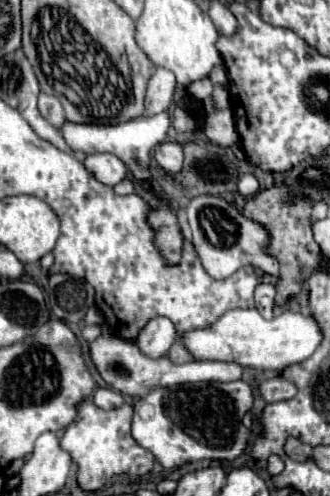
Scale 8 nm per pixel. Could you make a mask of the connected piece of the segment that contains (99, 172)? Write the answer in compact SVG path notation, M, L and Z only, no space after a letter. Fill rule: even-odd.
M87 154L83 166L105 186L115 186L127 178L125 164L113 154Z

